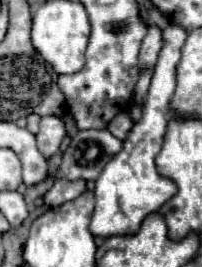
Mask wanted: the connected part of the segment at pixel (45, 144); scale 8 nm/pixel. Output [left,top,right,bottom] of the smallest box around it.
[37,116,67,158]

